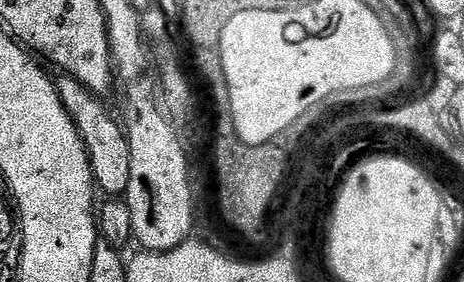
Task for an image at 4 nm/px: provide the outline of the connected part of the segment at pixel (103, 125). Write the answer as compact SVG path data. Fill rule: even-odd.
M66 75L60 78L56 80L57 92L88 150L96 188L107 197L124 196L127 184L131 181L130 145L126 130L118 120L115 121L100 96L94 95L74 78Z

